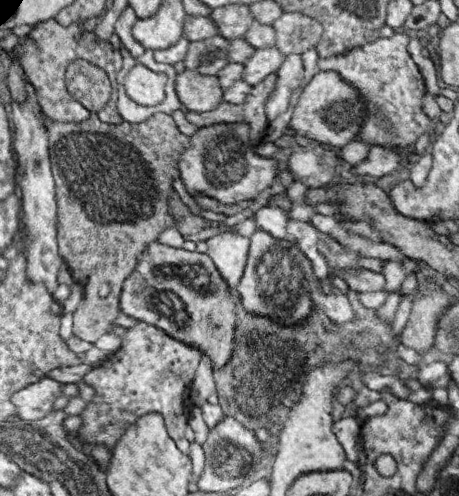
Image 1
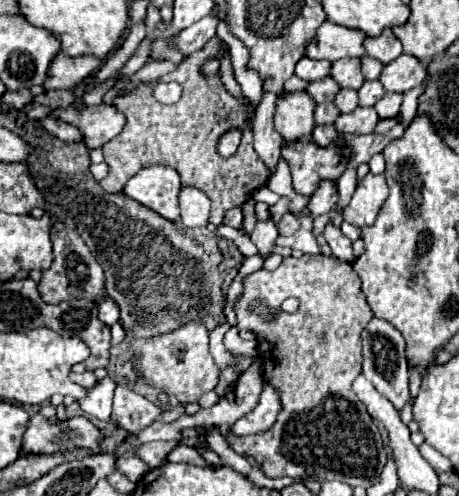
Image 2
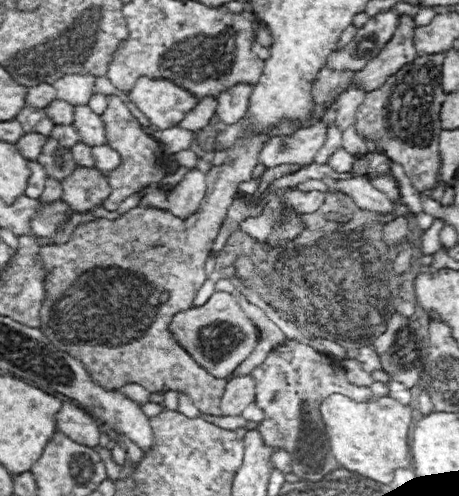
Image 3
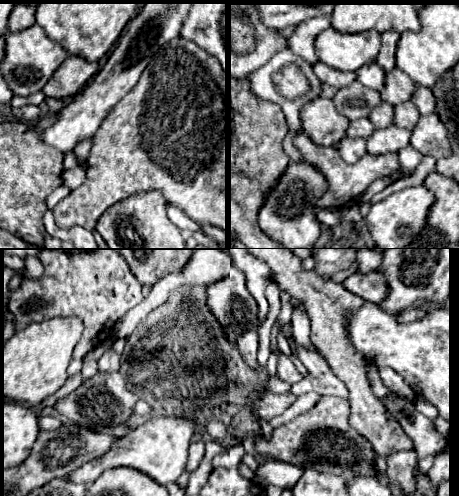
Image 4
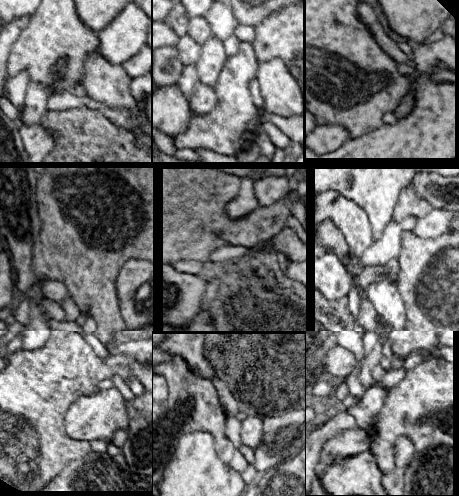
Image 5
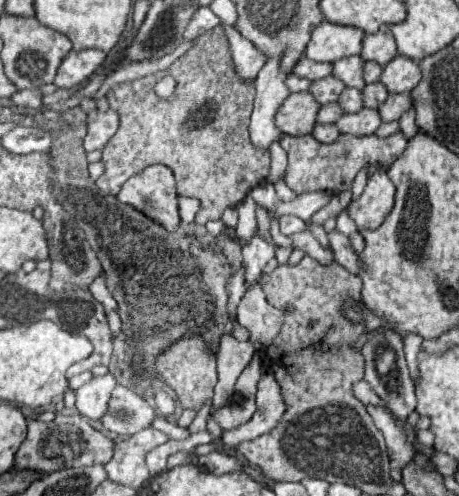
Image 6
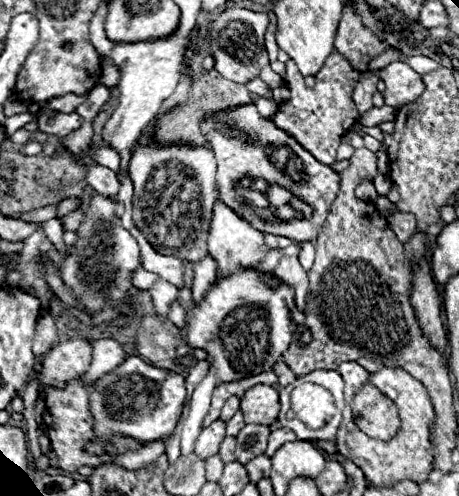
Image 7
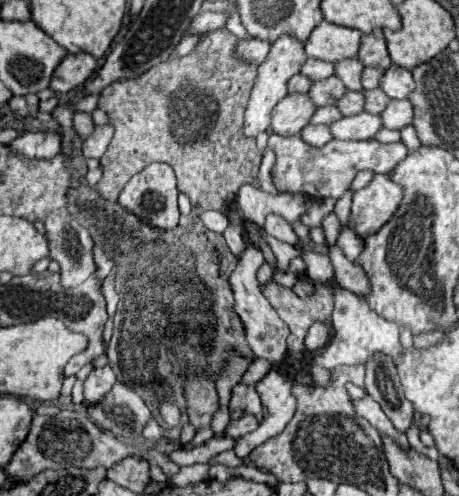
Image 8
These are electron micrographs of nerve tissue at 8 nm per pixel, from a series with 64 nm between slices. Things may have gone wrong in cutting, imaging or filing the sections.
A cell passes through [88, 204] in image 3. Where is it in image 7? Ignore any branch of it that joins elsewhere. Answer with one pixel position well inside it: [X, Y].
[259, 404]

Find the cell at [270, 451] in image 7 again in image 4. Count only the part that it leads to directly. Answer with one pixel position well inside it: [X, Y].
[330, 76]

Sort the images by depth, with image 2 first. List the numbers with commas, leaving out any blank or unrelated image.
2, 6, 8, 5, 3, 4, 1, 7

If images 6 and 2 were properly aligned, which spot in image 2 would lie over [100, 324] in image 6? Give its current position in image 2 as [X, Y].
[99, 325]

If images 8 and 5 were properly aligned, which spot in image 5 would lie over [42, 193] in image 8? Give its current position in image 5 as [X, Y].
[72, 363]

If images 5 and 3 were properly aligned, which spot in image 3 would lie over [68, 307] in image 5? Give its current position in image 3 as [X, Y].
[146, 397]

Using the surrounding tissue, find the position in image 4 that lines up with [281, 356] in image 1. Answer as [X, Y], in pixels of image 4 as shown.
[196, 364]

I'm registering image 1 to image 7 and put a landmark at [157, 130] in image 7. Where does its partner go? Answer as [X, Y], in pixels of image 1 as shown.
[295, 362]

